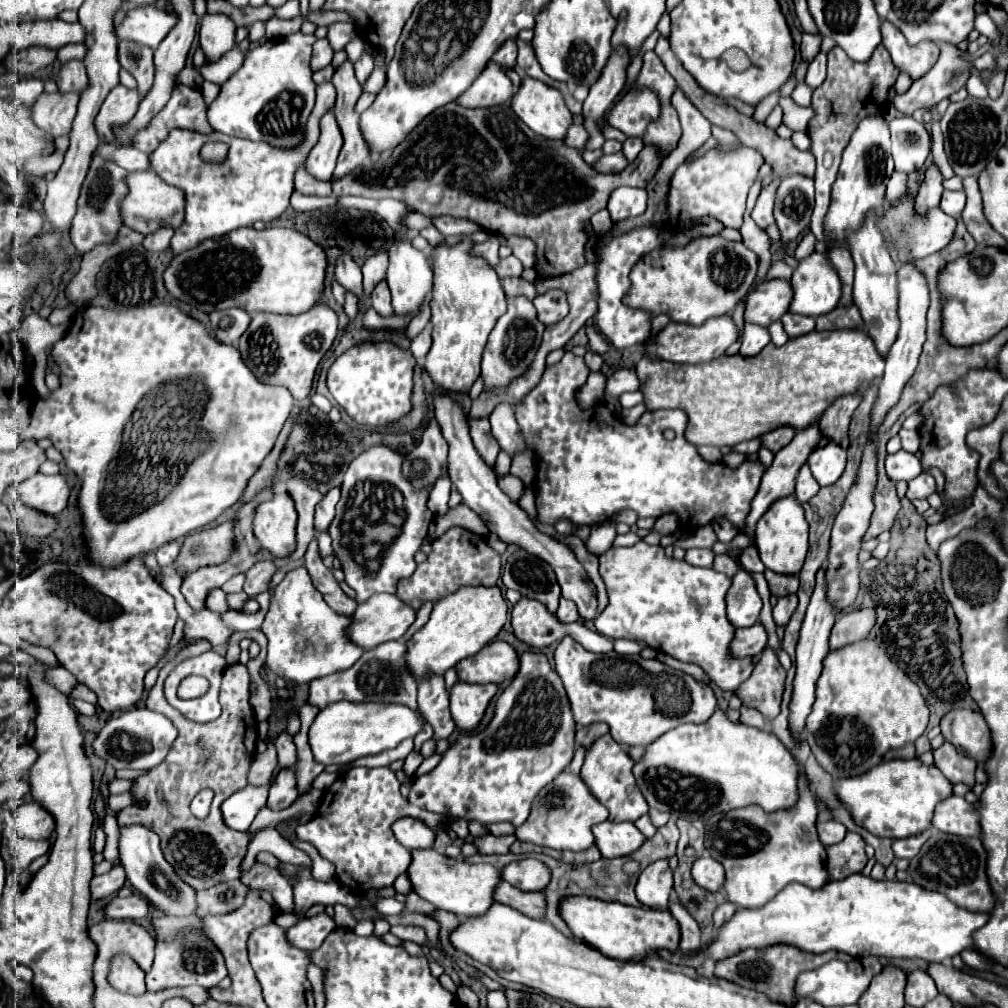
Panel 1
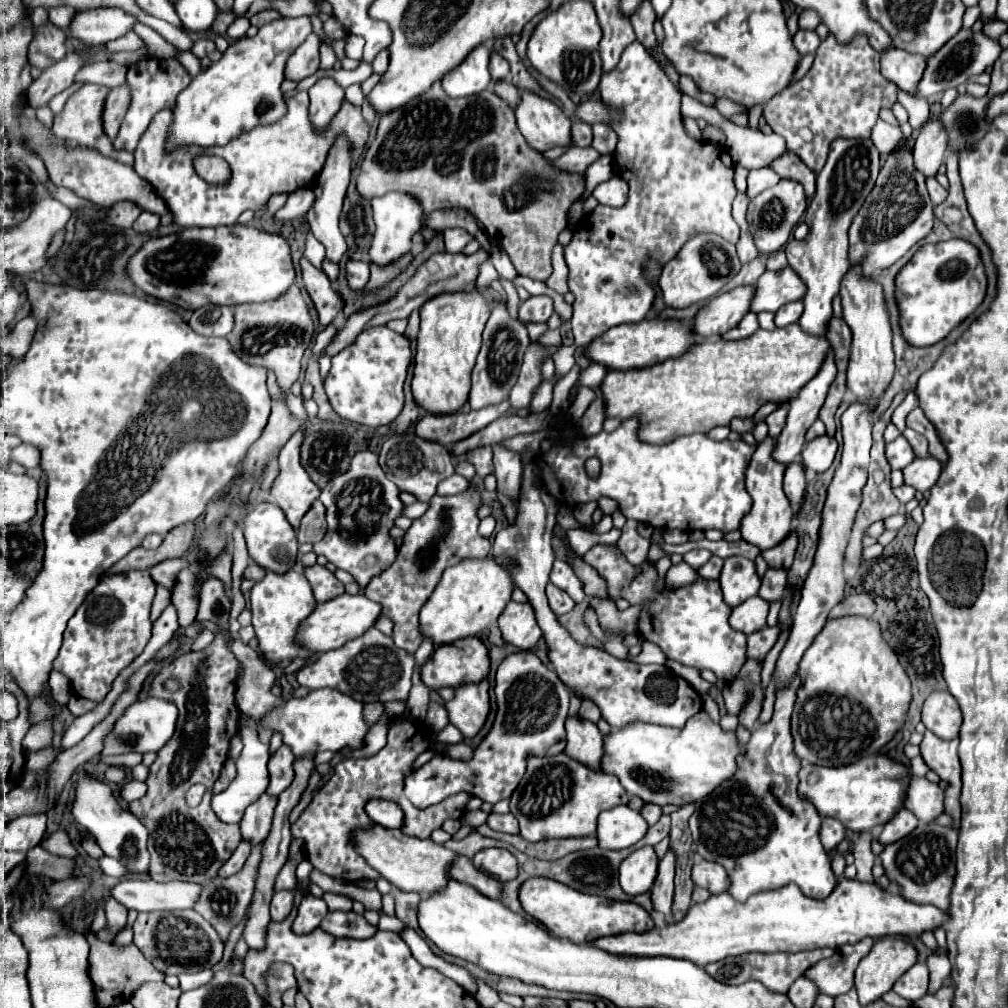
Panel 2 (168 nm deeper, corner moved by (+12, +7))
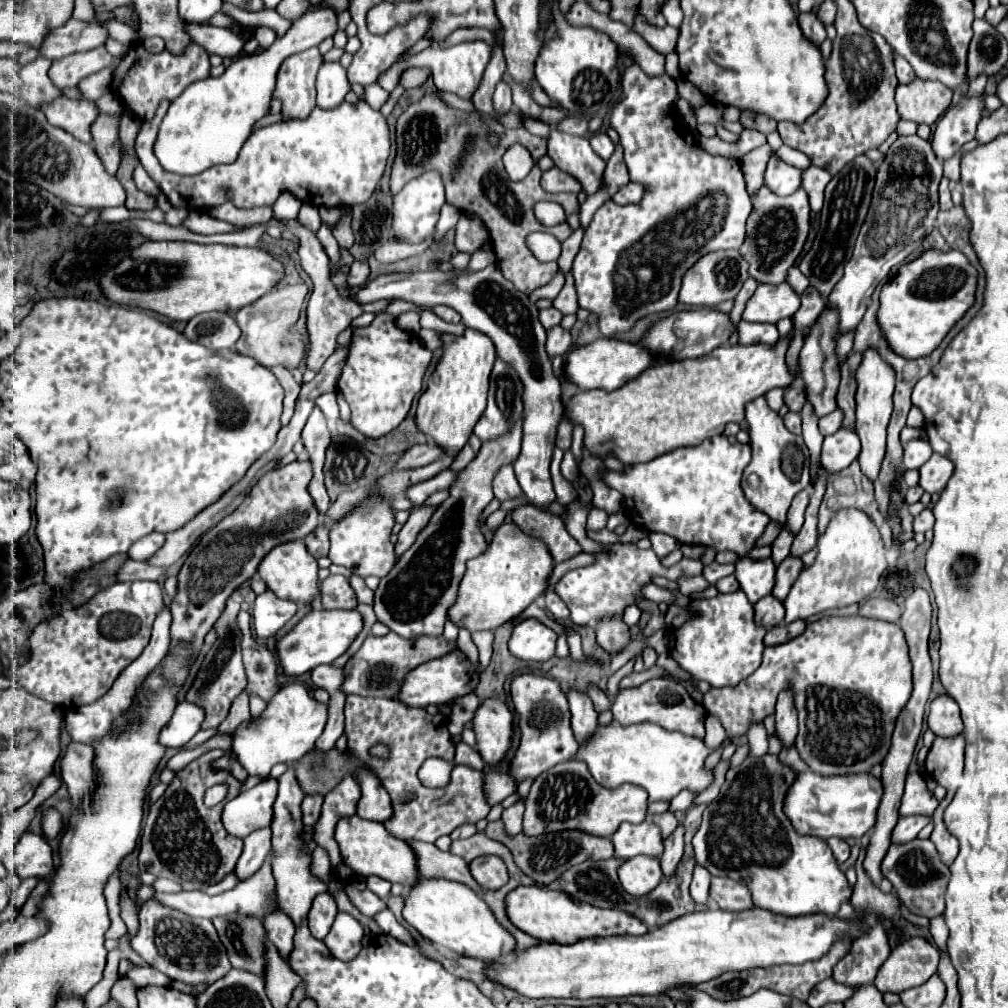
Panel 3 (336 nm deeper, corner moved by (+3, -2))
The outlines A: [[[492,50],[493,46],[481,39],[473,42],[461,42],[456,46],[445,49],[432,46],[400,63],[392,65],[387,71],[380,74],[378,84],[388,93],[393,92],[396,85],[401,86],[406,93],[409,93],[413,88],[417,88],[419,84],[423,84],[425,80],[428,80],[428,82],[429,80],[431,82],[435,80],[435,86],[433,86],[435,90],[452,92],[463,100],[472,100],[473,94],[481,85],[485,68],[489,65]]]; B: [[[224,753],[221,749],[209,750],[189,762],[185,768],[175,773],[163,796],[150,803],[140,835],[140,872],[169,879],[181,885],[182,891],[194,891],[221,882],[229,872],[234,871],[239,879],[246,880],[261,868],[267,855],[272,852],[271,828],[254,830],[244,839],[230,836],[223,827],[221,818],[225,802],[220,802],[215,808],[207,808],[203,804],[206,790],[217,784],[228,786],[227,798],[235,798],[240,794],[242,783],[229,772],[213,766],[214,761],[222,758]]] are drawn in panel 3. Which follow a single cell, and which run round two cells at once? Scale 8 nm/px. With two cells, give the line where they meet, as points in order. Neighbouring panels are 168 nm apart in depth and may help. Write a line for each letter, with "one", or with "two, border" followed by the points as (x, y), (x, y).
A: two, border (431, 79), (427, 67), (408, 66), (398, 76), (397, 84)
B: two, border (244, 839), (242, 851), (236, 861), (234, 870)

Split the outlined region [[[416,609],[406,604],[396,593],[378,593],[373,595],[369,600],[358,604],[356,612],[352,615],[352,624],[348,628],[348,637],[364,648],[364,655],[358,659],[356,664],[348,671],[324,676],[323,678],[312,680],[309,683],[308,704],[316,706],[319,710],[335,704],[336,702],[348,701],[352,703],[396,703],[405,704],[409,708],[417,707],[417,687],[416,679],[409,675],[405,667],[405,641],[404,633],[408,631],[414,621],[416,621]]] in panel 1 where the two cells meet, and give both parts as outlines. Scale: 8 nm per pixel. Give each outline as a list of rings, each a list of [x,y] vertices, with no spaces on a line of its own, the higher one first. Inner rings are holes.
[[[378,593],[369,600],[358,604],[352,615],[352,624],[348,628],[348,637],[359,644],[364,651],[382,644],[383,642],[401,641],[404,633],[416,621],[416,609],[406,604],[396,593]]]
[[[405,641],[383,642],[364,651],[364,655],[348,671],[324,676],[309,683],[308,704],[319,710],[335,704],[348,701],[352,703],[396,703],[405,704],[409,708],[417,707],[416,679],[409,675],[405,667]]]

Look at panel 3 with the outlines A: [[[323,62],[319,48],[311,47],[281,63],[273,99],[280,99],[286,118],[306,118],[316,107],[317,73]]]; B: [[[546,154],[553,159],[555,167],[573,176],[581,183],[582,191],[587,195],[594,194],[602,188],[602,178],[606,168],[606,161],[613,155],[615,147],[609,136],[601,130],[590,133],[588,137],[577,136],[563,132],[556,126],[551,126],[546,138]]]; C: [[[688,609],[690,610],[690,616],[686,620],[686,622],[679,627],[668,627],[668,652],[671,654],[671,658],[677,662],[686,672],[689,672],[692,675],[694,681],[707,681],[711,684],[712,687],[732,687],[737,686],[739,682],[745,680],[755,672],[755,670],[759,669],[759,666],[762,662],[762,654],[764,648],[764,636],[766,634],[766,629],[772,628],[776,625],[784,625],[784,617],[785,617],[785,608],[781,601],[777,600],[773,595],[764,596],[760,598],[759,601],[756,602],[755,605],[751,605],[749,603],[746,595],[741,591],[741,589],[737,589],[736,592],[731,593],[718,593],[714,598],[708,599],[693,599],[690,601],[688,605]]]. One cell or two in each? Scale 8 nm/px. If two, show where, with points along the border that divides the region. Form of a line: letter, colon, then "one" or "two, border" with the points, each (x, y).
A: one
B: two, border (588, 137), (590, 147), (606, 160)
C: two, border (753, 605), (753, 620), (758, 625), (766, 628)

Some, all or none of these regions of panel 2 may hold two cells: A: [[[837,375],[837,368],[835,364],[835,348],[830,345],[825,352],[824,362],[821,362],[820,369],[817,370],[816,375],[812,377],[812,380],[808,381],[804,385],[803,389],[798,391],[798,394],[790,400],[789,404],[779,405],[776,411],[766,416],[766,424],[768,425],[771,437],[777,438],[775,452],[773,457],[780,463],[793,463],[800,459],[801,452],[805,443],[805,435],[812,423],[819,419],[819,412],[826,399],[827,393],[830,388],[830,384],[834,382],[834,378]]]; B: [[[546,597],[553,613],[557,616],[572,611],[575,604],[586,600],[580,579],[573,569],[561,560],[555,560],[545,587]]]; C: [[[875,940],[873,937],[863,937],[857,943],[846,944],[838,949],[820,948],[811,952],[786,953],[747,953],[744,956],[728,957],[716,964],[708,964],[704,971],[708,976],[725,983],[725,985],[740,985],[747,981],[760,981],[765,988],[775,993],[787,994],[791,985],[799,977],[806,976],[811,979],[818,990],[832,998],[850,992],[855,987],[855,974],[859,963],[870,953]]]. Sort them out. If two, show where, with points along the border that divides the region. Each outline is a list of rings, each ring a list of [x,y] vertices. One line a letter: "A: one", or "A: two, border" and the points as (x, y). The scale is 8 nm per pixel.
A: two, border (788, 405), (785, 425), (777, 438)
B: two, border (549, 582), (559, 587), (575, 603)
C: two, border (835, 950), (828, 957), (814, 964), (805, 975)

